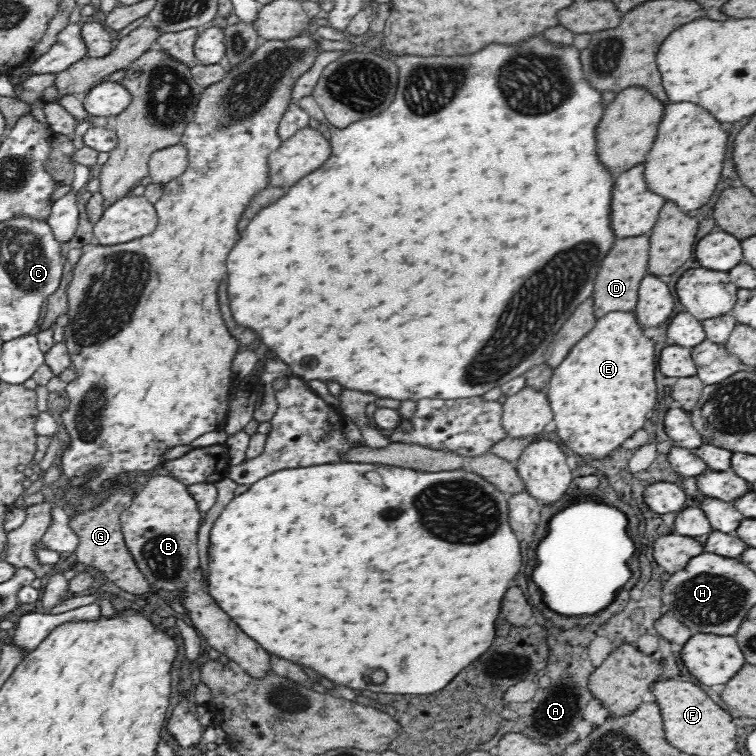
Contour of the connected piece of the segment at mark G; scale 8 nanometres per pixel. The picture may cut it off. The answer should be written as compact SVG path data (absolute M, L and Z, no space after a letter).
M124 475L119 480L119 485L122 488L115 488L116 494L112 494L112 496L108 496L102 502L96 504L96 506L101 507L90 508L90 510L86 510L82 514L74 515L70 518L69 525L75 534L79 536L79 543L75 550L78 562L94 566L110 582L114 582L117 588L122 589L123 592L128 592L132 598L139 598L150 590L150 584L142 571L136 566L132 553L128 551L128 547L125 545L120 520L122 511L128 508L133 500L134 490L130 492L132 479L130 475Z

